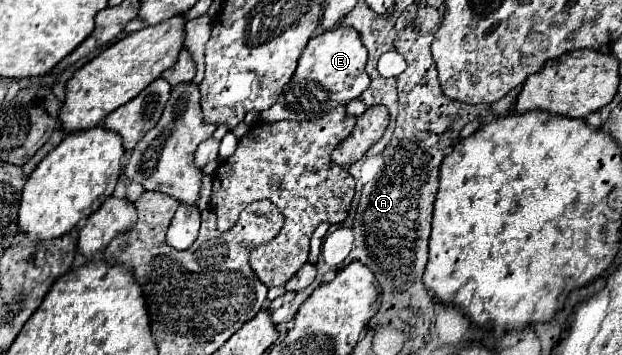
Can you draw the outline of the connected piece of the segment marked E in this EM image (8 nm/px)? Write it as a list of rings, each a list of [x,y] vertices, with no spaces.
[[[336,27],[312,37],[298,59],[298,69],[288,85],[282,89],[278,101],[262,111],[260,123],[268,125],[274,121],[314,121],[330,113],[338,105],[358,99],[368,87],[370,77],[364,71],[366,67],[366,47],[360,41],[360,35],[352,27]]]

